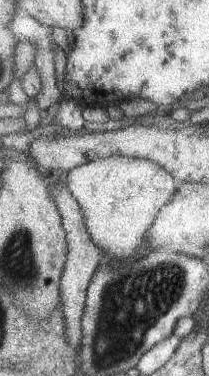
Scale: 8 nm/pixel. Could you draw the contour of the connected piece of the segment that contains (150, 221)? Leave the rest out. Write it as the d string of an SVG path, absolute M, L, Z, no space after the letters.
M108 156L74 168L66 177L68 190L82 208L92 242L104 252L110 264L120 264L144 244L146 232L154 226L158 212L168 204L178 190L170 172L152 160Z

